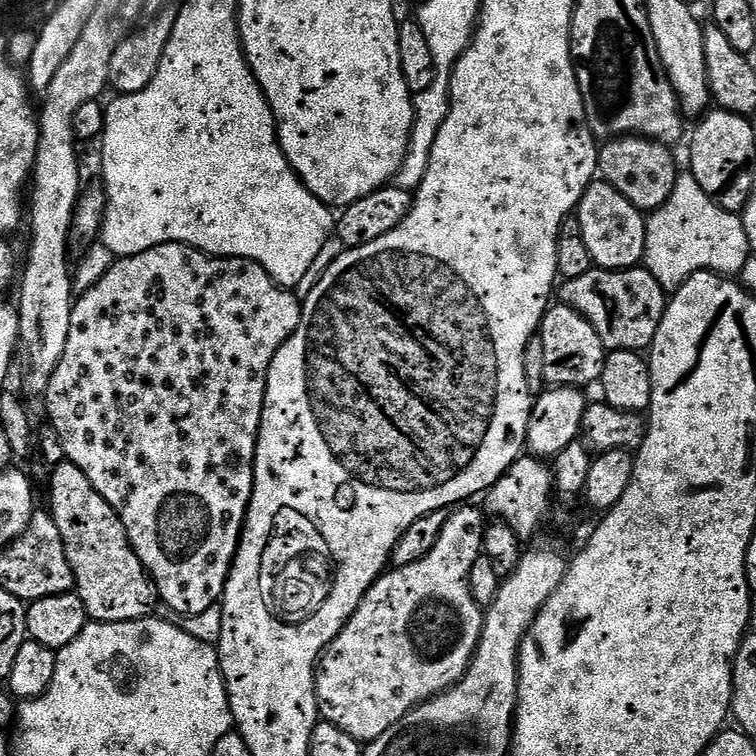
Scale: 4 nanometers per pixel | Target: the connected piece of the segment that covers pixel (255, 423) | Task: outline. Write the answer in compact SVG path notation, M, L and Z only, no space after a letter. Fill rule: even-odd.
M159 244L150 250L142 250L142 254L113 259L110 270L106 270L106 274L102 274L100 281L90 290L86 290L72 305L70 334L66 338L66 348L62 350L58 366L48 383L48 389L42 394L42 400L48 403L47 423L54 430L58 430L58 438L62 438L62 450L64 451L65 461L78 466L78 470L82 470L82 474L86 474L86 478L90 478L90 486L94 486L94 490L98 490L98 494L102 494L102 498L106 498L108 505L118 514L118 518L128 535L128 541L132 544L132 549L138 554L142 566L152 578L159 603L165 604L170 610L174 610L182 616L200 615L204 610L209 609L210 606L219 604L223 597L228 571L232 565L232 560L236 557L236 548L240 545L240 531L244 528L244 519L248 513L248 503L252 497L254 458L256 457L256 443L258 442L258 434L260 433L260 419L262 418L262 410L264 409L268 371L274 362L274 354L278 354L280 347L291 338L294 330L300 324L301 307L301 297L295 291L281 288L279 284L272 281L270 274L266 274L266 270L262 270L262 266L258 266L249 260L233 260L231 258L209 256L207 252L199 252L198 249L191 248L188 244Z

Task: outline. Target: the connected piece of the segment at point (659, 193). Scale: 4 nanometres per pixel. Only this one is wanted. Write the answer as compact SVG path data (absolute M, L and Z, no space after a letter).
M621 136L609 140L599 149L598 172L602 179L622 198L639 208L645 214L653 213L671 196L678 175L676 160L672 157L673 149L658 140L650 140L643 136Z

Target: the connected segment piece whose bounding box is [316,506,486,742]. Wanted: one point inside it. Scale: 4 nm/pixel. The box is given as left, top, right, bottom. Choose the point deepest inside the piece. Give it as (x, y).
(413, 636)

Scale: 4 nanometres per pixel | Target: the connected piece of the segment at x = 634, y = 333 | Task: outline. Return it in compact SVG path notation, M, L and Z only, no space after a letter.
M593 266L582 278L564 280L558 288L559 303L572 308L602 338L605 349L643 353L652 347L654 334L664 317L666 293L654 275L643 266L626 270L606 270Z

